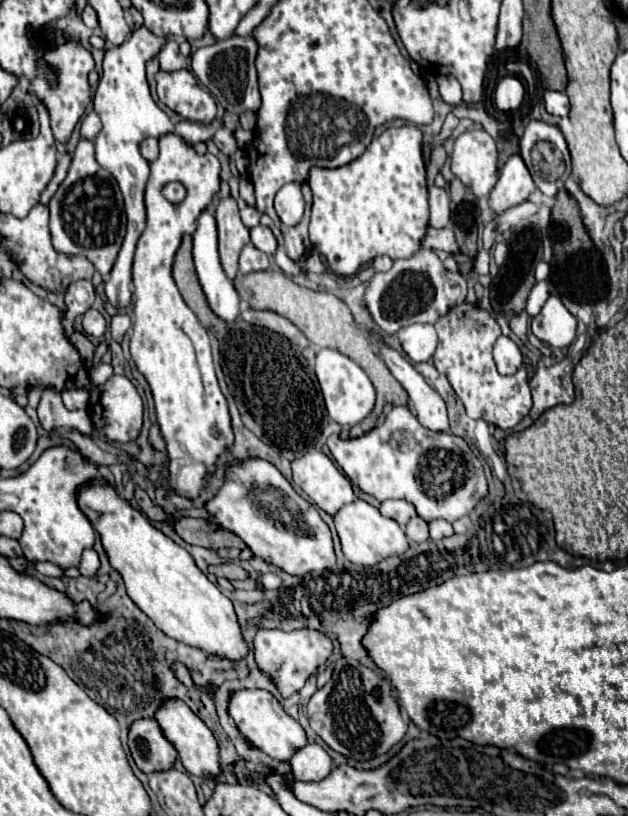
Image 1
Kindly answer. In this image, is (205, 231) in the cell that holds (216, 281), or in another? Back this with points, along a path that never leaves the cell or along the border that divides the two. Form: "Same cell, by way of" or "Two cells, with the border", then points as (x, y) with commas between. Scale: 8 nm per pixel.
Same cell, by way of (206, 256)

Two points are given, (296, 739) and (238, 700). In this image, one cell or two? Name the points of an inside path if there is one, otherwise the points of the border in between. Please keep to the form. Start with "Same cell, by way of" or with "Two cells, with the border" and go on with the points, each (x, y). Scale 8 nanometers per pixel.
Same cell, by way of (266, 718)

